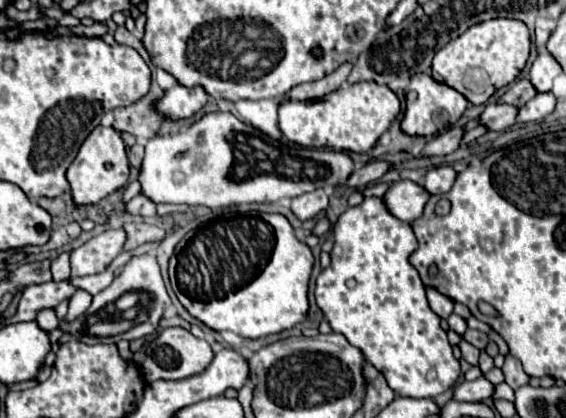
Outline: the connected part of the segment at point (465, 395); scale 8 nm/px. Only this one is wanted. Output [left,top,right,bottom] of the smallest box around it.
[455,376,495,402]

